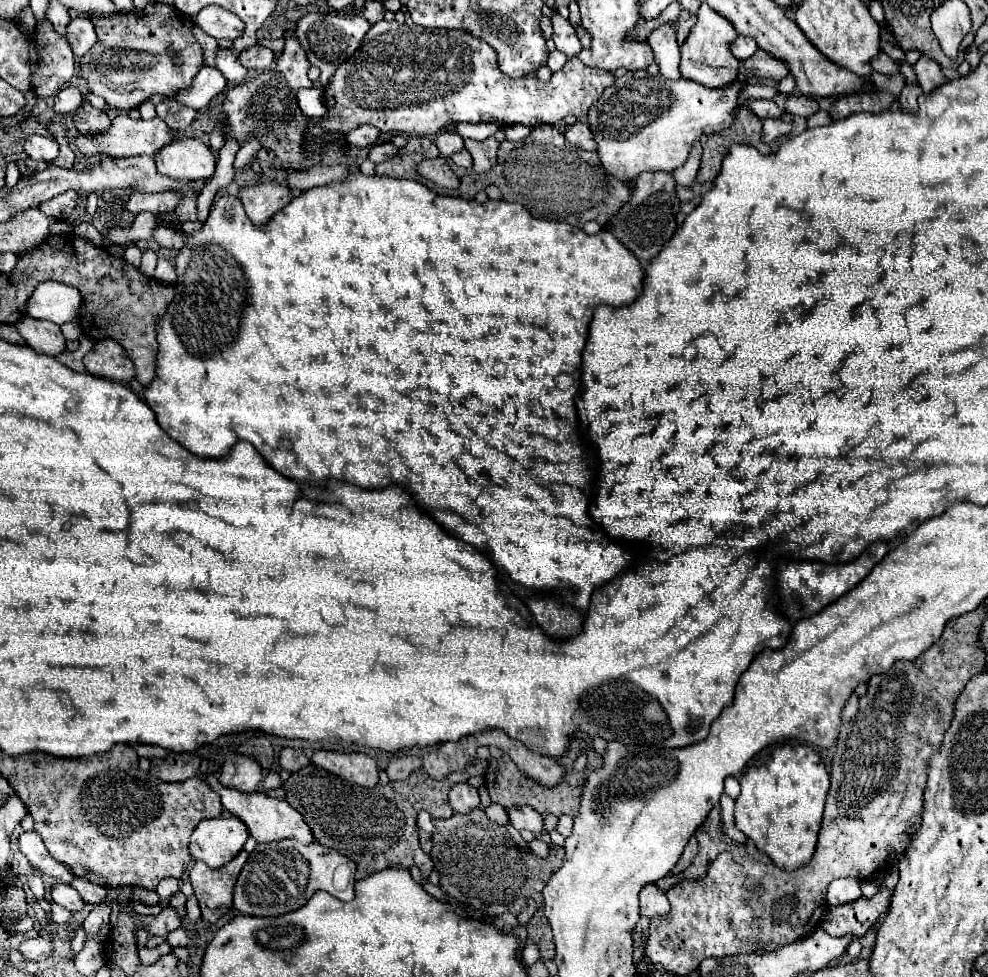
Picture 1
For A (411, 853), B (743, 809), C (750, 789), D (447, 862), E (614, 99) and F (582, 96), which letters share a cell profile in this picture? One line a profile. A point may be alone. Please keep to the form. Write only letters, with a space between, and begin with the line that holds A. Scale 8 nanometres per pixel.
A
B C
D
E
F

